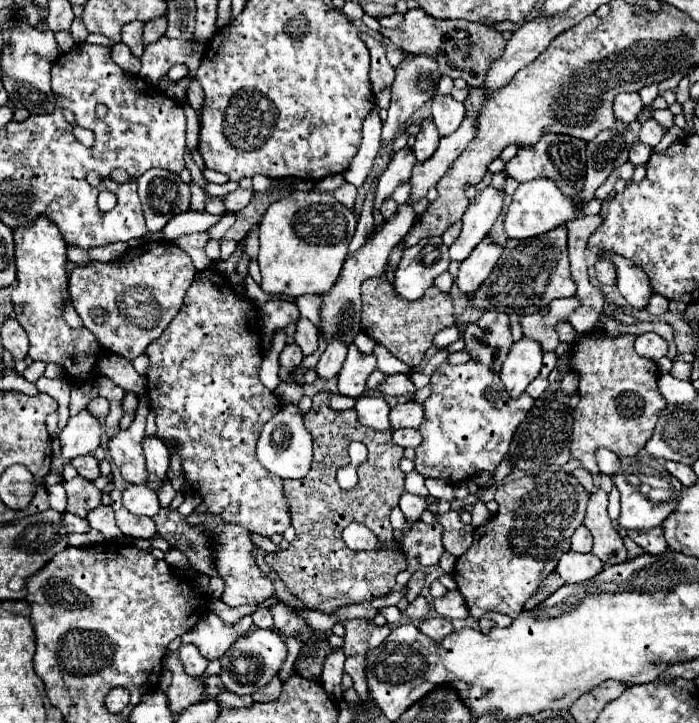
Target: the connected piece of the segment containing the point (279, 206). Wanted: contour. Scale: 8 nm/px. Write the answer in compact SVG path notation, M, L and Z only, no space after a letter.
M296 191L272 203L258 225L258 263L262 273L260 287L266 293L284 293L290 297L328 293L340 277L354 231L356 219L352 211L328 193Z

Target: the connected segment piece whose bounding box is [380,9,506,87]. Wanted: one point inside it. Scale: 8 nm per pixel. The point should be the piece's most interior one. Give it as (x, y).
(463, 49)

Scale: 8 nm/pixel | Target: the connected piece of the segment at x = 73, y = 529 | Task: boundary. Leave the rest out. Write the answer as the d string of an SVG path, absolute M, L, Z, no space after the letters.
M64 513L64 529L68 529L68 533L86 533L90 531L90 525L84 517L76 517L72 513Z

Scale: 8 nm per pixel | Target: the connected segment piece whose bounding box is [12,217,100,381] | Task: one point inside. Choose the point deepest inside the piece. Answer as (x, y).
(41, 259)

